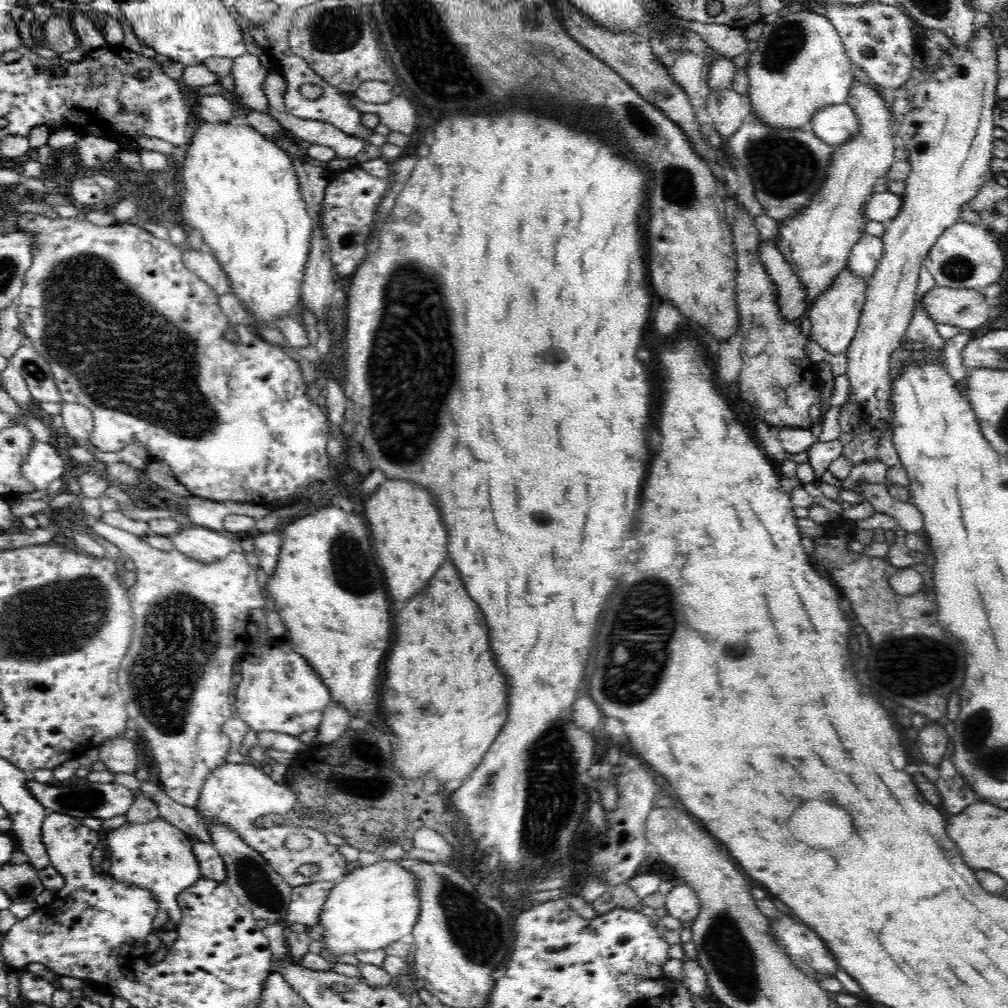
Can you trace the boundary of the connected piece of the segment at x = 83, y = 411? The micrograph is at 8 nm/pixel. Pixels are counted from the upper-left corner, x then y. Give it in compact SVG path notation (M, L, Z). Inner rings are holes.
M61 403L62 418L64 419L64 429L74 442L84 442L78 444L78 447L91 446L90 436L94 429L94 420L90 408L82 407L77 403Z

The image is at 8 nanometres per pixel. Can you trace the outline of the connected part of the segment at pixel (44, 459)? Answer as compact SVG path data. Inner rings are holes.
M34 439L30 454L24 458L21 475L35 486L35 490L44 490L56 478L64 476L64 460L60 458L55 443L47 444Z

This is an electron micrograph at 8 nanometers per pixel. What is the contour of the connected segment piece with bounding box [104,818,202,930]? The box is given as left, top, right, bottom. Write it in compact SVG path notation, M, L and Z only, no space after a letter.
M156 818L144 824L126 823L110 830L104 846L112 863L108 876L114 881L150 891L158 901L159 911L166 911L169 922L173 922L174 930L177 930L182 917L178 896L202 876L188 835L167 820Z

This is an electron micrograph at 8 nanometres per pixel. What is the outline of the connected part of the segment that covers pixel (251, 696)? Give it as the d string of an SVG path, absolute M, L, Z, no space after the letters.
M280 637L279 647L268 646L252 651L251 654L245 655L241 664L242 669L235 682L234 709L239 718L256 733L272 731L298 737L302 732L319 726L324 709L332 699L330 689L320 679L320 675L316 674L316 670L307 663L304 656L294 651L290 646L288 637Z

